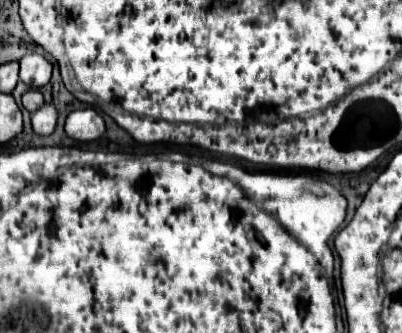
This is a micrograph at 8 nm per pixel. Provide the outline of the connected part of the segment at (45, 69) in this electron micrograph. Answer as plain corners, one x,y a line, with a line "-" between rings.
27,54
19,64
19,78
25,86
41,88
51,80
51,64
41,54

